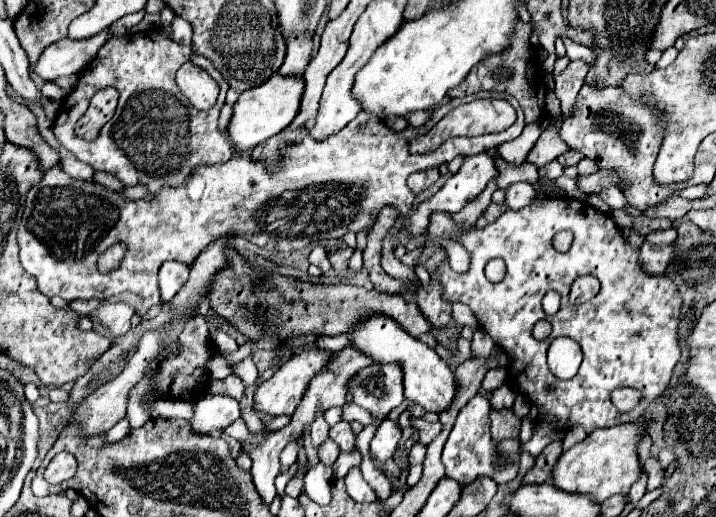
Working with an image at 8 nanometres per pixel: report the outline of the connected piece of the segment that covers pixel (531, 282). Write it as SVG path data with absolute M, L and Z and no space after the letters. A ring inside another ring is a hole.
M547 198L547 200L535 200L535 204L529 204L527 208L521 210L507 210L501 214L495 222L491 222L485 228L467 228L459 226L449 212L433 212L431 214L431 226L427 230L425 246L423 252L417 260L417 266L427 268L431 276L437 276L437 280L443 286L443 300L453 304L453 302L463 302L467 304L473 314L479 320L479 326L493 338L493 342L509 356L509 378L507 382L515 392L521 392L529 402L537 408L539 416L545 416L545 422L553 426L555 430L569 430L575 426L581 426L591 434L597 428L609 428L617 426L621 422L635 422L641 418L645 408L659 398L673 376L673 368L677 366L681 358L681 346L679 346L679 318L681 318L681 294L675 286L675 282L667 274L651 274L647 272L641 262L639 262L641 250L631 246L627 238L621 234L617 228L615 220L609 214L603 214L589 206L587 202L567 198ZM559 230L571 230L573 232L573 246L567 254L561 254L553 248L551 240ZM439 240L455 240L463 244L463 248L471 256L471 266L465 274L457 274L449 266L449 258L445 256L443 260L443 246ZM493 258L503 258L506 264L506 276L493 284L485 278L483 268L489 260ZM581 274L591 274L599 278L601 290L595 298L583 304L569 304L569 288L573 280ZM557 290L561 294L561 308L557 314L549 316L541 308L541 298L545 292ZM539 320L547 320L553 326L553 332L545 340L535 340L533 338L533 326ZM555 336L569 336L573 338L581 350L583 350L583 364L571 380L559 380L553 376L547 368L547 348L555 340ZM553 384L557 390L553 394L547 392L547 386ZM619 386L633 386L643 392L641 402L631 410L631 412L619 412L613 402L611 402L611 392Z

